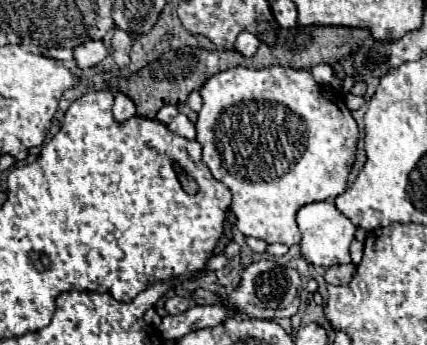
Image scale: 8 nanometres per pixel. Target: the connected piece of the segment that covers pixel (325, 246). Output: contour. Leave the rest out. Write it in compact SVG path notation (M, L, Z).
M321 201L321 203L309 203L299 209L297 213L297 225L301 229L301 253L307 263L331 267L339 263L351 263L349 245L355 239L357 225L353 225L337 207L333 201Z

